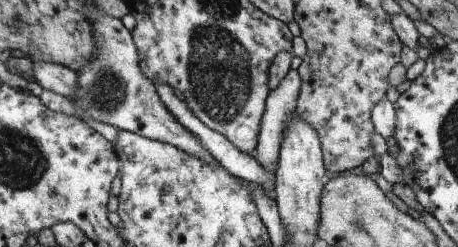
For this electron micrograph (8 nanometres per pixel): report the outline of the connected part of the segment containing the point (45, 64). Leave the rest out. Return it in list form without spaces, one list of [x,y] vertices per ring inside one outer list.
[[[51,61],[33,62],[30,72],[35,77],[43,89],[52,90],[57,94],[62,94],[67,98],[74,99],[76,90],[76,72],[69,67],[52,63]]]

